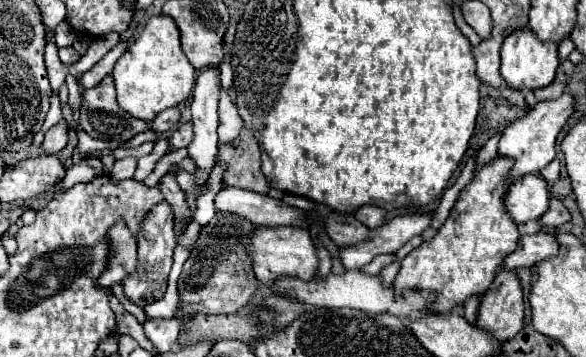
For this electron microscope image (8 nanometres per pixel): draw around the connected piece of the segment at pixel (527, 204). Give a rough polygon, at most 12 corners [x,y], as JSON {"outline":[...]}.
{"outline":[[540,175],[516,179],[506,209],[516,223],[548,211],[548,183]]}

